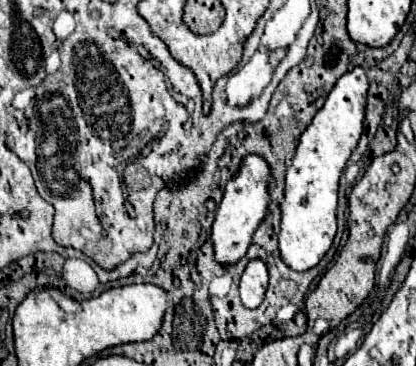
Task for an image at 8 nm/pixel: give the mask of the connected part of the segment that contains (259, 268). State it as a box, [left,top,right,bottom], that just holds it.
[239,260,269,308]

